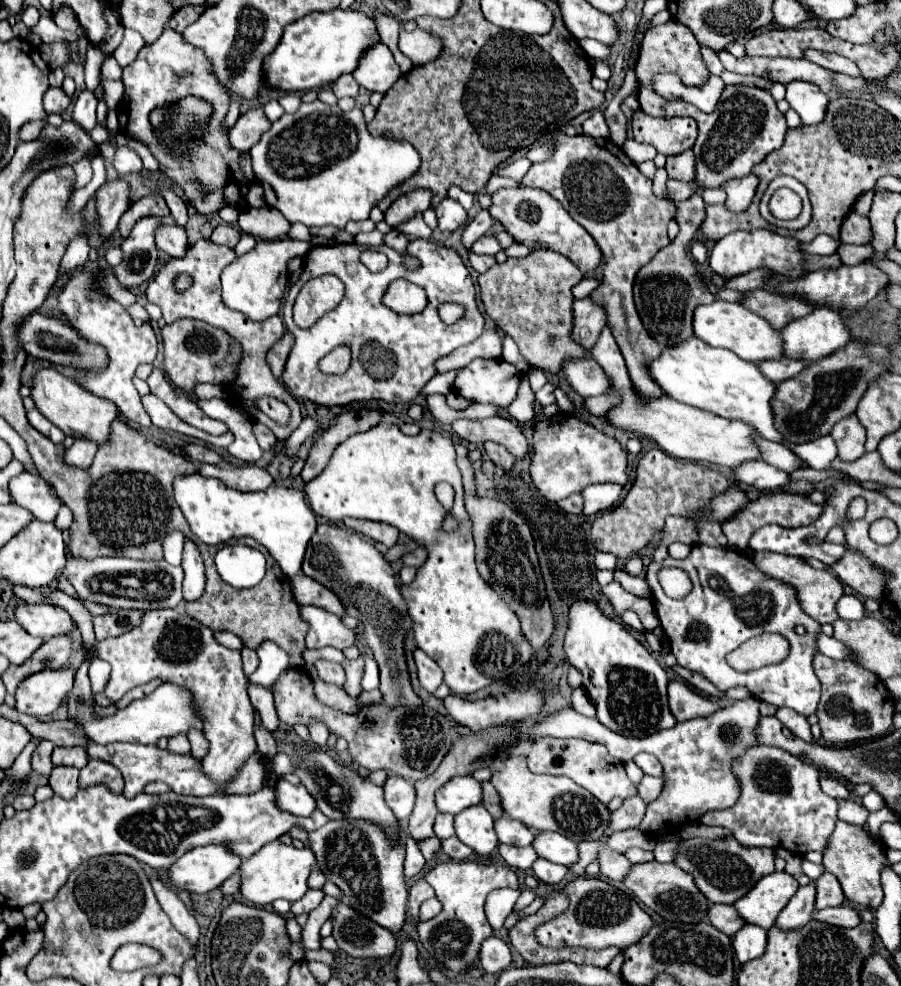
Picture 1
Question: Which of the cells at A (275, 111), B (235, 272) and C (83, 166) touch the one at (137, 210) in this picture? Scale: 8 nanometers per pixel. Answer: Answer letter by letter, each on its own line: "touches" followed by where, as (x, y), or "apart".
A: apart
B: apart
C: apart

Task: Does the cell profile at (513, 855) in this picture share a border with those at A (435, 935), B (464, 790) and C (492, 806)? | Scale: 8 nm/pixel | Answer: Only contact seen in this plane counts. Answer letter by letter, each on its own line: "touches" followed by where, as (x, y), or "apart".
A: touches (510, 866)
B: apart
C: apart

